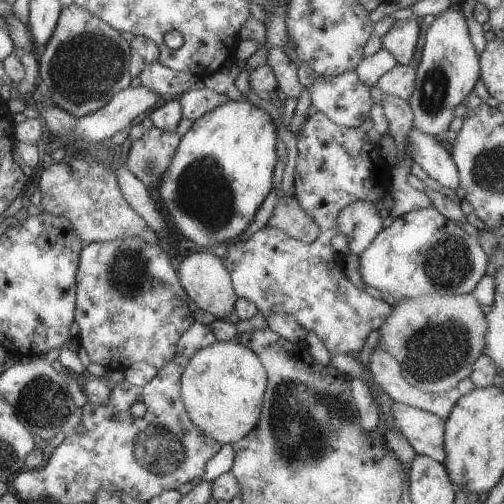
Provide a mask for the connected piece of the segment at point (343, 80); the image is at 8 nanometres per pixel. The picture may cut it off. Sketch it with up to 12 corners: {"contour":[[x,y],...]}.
{"contour":[[358,72],[318,76],[312,104],[330,121],[361,127],[374,104]]}

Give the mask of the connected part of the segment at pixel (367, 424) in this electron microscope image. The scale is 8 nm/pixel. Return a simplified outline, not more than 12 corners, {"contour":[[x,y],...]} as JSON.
{"contour":[[351,377],[358,426],[368,434],[380,416],[371,389]]}

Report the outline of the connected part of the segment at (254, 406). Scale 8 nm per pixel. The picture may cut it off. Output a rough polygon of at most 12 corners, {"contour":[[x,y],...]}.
{"contour":[[238,341],[198,348],[181,396],[234,445],[254,429],[268,372]]}

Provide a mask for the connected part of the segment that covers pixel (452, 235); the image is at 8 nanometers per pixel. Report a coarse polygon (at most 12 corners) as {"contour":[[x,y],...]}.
{"contour":[[435,207],[393,220],[362,281],[400,298],[469,294],[489,257]]}

